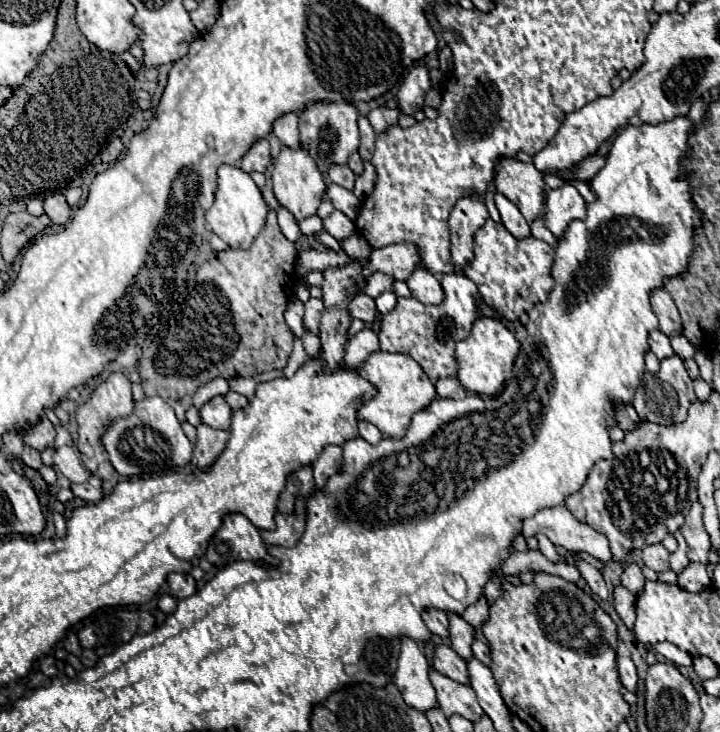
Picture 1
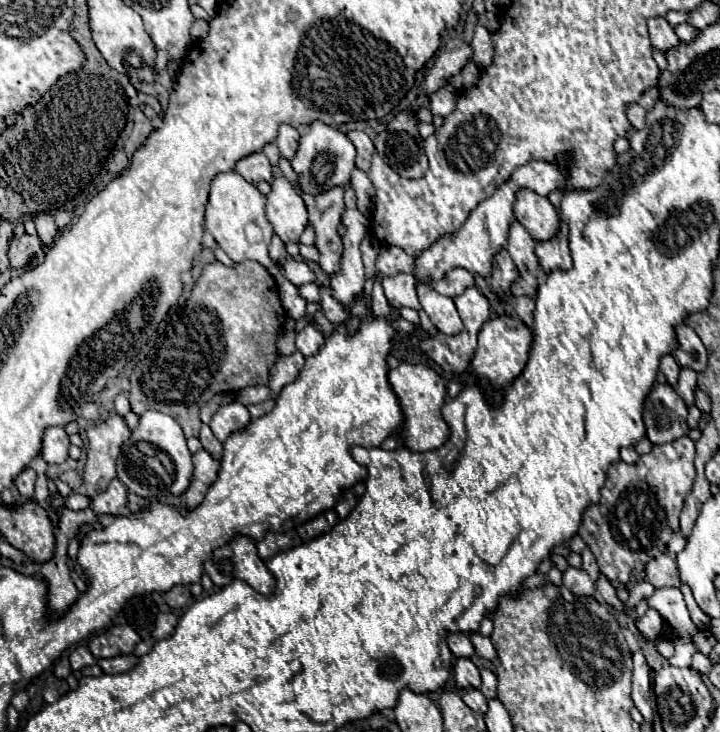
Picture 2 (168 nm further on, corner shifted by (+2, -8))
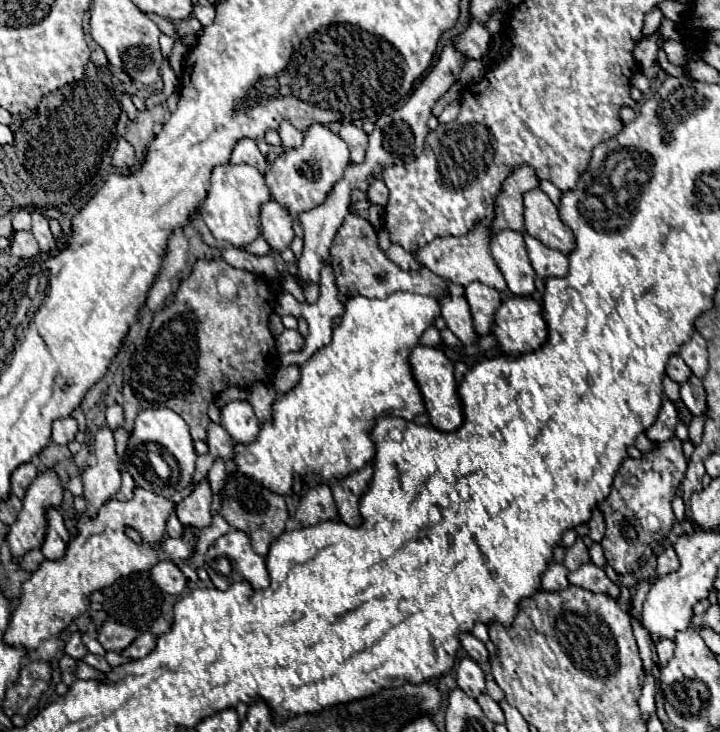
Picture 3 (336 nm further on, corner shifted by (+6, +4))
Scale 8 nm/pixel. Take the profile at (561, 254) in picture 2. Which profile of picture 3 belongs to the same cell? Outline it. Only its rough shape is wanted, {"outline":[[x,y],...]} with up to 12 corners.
{"outline":[[525,236],[541,280],[567,274],[569,258]]}

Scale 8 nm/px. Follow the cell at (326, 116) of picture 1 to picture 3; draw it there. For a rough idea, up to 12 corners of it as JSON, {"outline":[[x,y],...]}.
{"outline":[[311,124],[265,174],[293,218],[325,202],[347,144]]}

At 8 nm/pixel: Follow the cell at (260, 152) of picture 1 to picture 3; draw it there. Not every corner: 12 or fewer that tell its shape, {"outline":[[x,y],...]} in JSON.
{"outline":[[239,140],[231,164],[251,164],[261,172],[267,162],[255,140]]}

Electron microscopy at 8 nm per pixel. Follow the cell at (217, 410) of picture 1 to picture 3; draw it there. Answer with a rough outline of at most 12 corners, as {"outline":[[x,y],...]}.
{"outline":[[245,400],[221,410],[221,424],[231,438],[251,444],[259,436],[259,420]]}

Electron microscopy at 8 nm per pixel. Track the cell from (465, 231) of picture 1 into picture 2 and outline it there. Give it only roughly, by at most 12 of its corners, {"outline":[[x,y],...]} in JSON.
{"outline":[[453,268],[433,286],[439,294],[455,298],[475,284],[475,274]]}

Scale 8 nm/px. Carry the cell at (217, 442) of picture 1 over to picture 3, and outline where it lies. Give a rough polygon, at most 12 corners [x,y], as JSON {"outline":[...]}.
{"outline":[[201,482],[177,504],[185,528],[211,526],[211,488]]}

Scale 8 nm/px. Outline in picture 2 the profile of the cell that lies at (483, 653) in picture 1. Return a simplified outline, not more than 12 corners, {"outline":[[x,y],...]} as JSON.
{"outline":[[481,668],[481,692],[495,698],[497,678],[489,668]]}

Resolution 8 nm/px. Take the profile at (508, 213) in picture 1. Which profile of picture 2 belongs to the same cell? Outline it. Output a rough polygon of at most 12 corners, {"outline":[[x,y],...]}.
{"outline":[[511,222],[507,252],[521,272],[511,294],[535,296],[539,260],[535,240]]}

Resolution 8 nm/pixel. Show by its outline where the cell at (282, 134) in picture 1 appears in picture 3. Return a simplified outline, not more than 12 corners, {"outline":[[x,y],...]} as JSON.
{"outline":[[281,122],[279,136],[283,146],[297,148],[303,144],[303,132]]}

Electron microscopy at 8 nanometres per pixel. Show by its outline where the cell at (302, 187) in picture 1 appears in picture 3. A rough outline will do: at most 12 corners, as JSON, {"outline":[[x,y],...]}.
{"outline":[[281,204],[261,206],[261,236],[283,252],[295,218]]}

